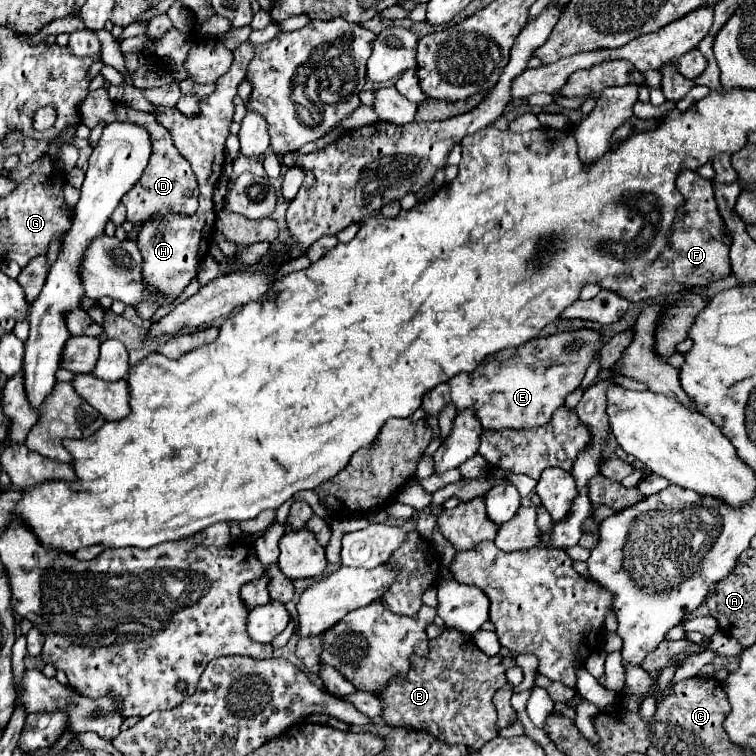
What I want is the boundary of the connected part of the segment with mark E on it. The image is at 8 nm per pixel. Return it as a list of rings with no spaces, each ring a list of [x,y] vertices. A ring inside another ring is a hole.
[[[579,328],[535,338],[511,350],[499,350],[497,354],[487,356],[473,372],[461,372],[449,382],[429,390],[421,404],[425,420],[439,418],[441,410],[447,404],[453,404],[457,412],[473,410],[485,432],[545,426],[553,412],[565,404],[567,394],[577,390],[583,374],[601,348],[603,334],[599,330]]]

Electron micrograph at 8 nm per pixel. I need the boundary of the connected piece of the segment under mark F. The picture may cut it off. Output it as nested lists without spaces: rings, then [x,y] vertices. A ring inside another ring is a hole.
[[[685,170],[683,174],[679,174],[677,186],[685,196],[685,204],[679,208],[679,214],[675,216],[675,222],[671,226],[671,238],[667,250],[663,250],[663,254],[659,254],[659,258],[643,272],[617,276],[617,278],[603,278],[599,286],[607,290],[615,290],[629,302],[641,302],[665,294],[679,294],[695,286],[707,286],[729,274],[731,238],[727,236],[725,222],[717,212],[717,202],[713,196],[711,182],[701,178],[697,172]]]

